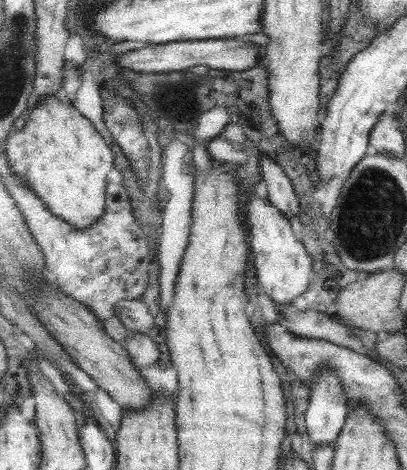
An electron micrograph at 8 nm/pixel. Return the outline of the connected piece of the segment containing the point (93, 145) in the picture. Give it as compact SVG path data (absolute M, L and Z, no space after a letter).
M55 94L39 97L34 105L27 108L23 128L17 132L10 132L3 148L13 174L29 187L56 217L67 221L75 228L82 229L93 224L103 212L105 177L114 166L114 158L103 137L73 105L62 104Z

